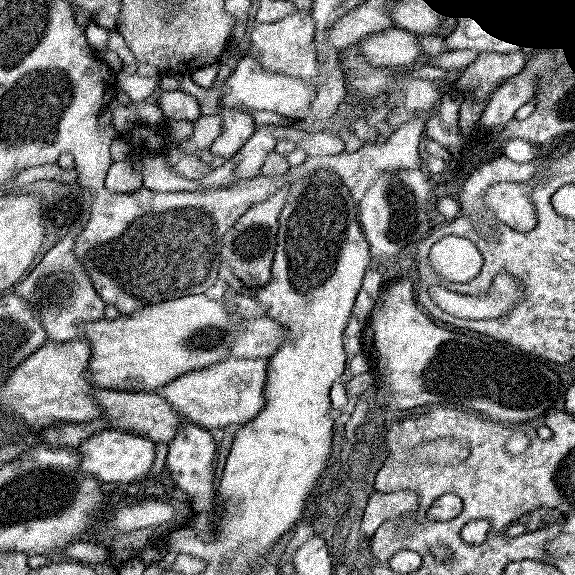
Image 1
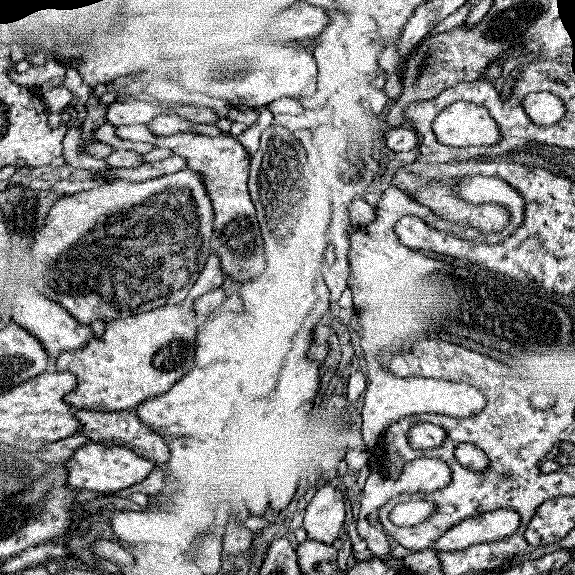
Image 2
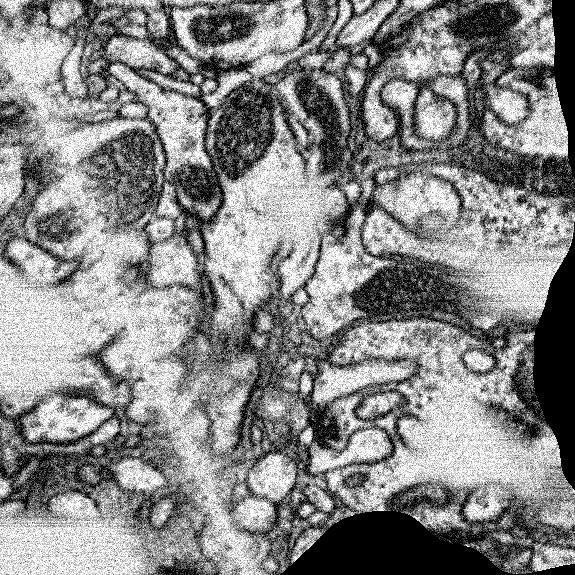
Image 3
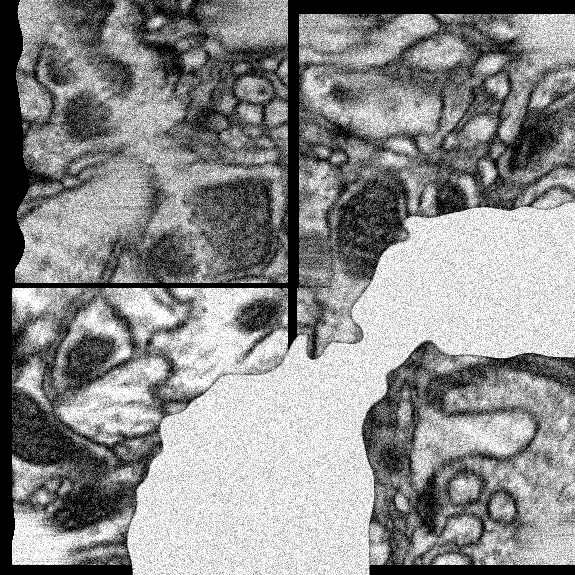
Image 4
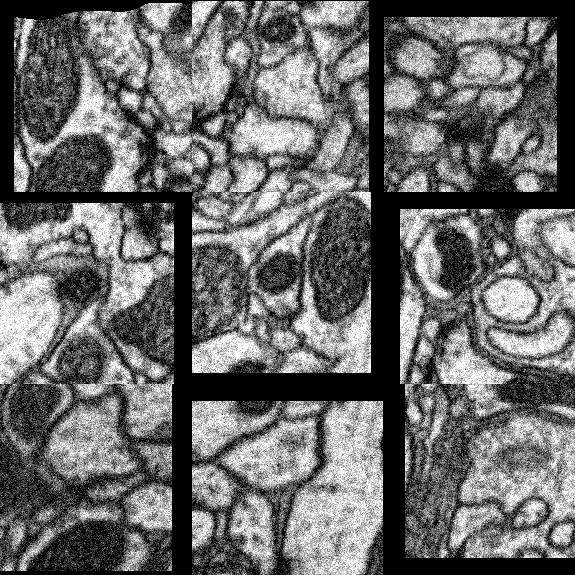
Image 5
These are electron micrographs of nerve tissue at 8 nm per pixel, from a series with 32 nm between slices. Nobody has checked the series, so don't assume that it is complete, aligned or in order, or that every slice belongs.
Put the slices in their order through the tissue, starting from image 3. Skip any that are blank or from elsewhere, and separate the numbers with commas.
3, 2, 4, 1, 5

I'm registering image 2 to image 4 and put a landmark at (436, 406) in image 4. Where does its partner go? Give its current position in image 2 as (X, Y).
(385, 371)

